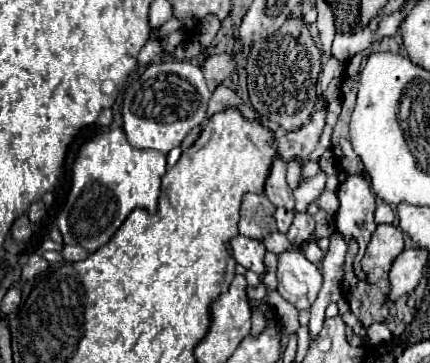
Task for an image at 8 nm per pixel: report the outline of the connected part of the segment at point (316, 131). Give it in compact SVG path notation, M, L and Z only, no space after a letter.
M325 109L313 111L311 119L307 125L303 125L297 131L289 131L283 133L277 139L277 149L279 149L279 157L289 163L293 159L299 159L301 165L305 165L309 161L309 155L313 153L313 149L317 147L317 141L321 137L321 131L325 127Z

